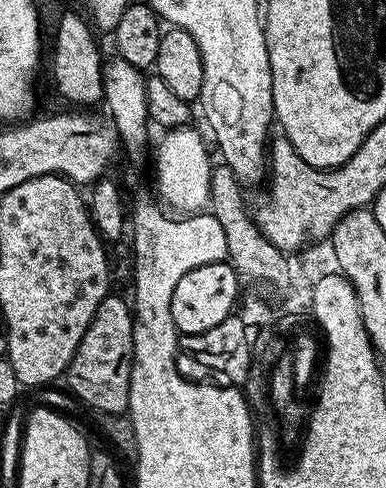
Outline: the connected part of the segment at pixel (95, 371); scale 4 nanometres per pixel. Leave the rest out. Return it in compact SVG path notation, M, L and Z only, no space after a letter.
M110 295L99 303L93 322L87 327L67 370L69 389L81 401L94 405L102 414L124 414L129 408L129 380L133 366L133 310L130 302Z

